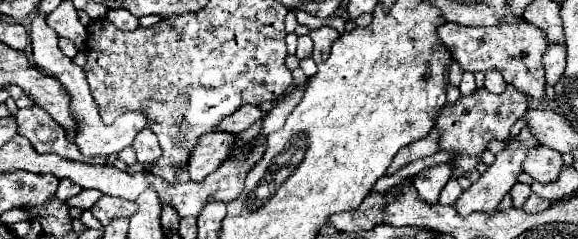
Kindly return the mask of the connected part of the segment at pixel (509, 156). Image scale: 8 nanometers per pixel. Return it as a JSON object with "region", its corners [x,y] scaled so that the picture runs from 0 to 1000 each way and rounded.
{"region":[[[903,536],[900,569],[893,569],[889,586],[882,586],[882,594],[875,603],[875,619],[872,619],[865,644],[858,644],[858,669],[844,695],[844,711],[841,711],[824,762],[817,762],[817,778],[806,787],[806,795],[792,820],[792,837],[782,854],[782,862],[792,879],[792,895],[796,895],[796,904],[810,904],[810,895],[817,895],[817,887],[844,887],[844,895],[858,887],[858,879],[862,879],[862,854],[869,845],[869,828],[872,828],[872,820],[882,803],[882,787],[893,770],[893,745],[896,745],[896,728],[903,720],[903,678],[907,678],[913,628],[924,619],[924,611],[931,611],[931,594],[924,594],[924,569],[917,561],[917,544]]]}

